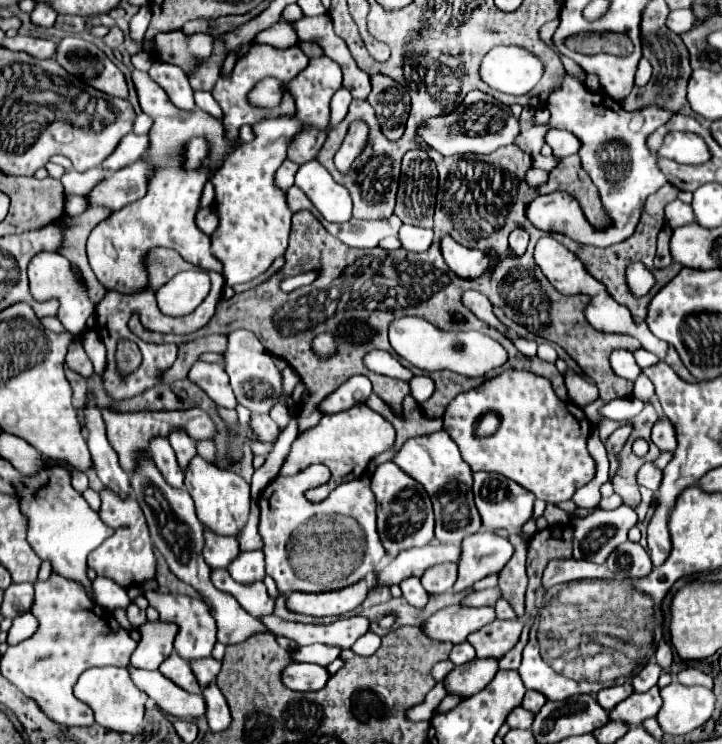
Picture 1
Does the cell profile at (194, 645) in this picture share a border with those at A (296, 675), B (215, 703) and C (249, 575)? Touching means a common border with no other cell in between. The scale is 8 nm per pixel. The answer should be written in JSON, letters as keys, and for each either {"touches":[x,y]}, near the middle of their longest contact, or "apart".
{"A":"apart","B":"apart","C":"apart"}

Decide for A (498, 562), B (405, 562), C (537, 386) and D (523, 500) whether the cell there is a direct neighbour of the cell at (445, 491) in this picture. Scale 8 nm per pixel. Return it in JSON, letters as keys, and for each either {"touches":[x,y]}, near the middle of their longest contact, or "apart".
{"A":{"touches":[469,536]},"B":{"touches":[447,543]},"C":{"touches":[458,448]},"D":{"touches":[475,502]}}

